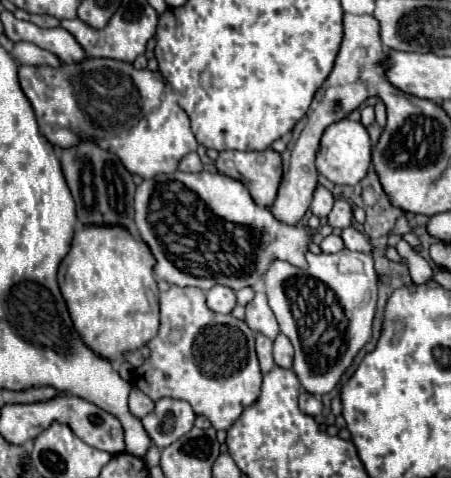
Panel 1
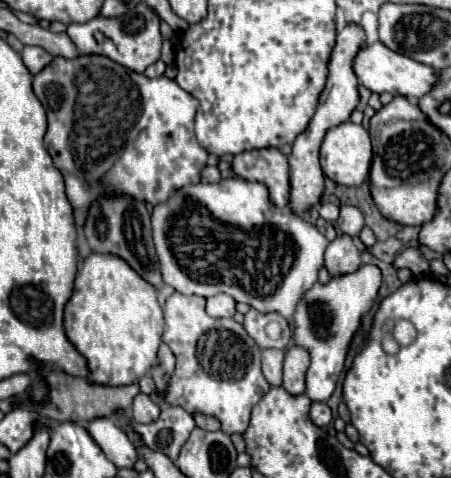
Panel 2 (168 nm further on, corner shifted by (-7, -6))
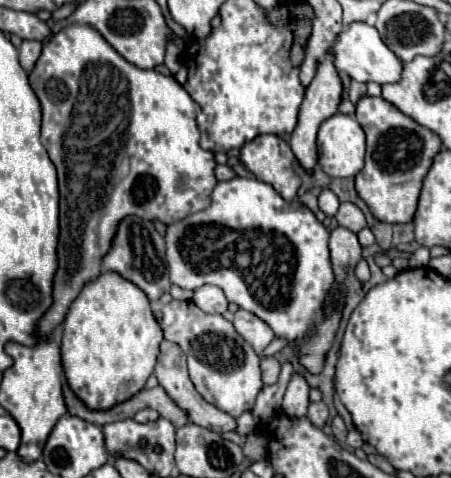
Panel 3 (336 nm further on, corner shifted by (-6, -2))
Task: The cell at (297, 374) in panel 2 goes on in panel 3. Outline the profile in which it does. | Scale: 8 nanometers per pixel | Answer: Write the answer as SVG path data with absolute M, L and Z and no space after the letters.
M293 376L283 396L281 410L289 418L305 418L309 406L309 386L303 376Z

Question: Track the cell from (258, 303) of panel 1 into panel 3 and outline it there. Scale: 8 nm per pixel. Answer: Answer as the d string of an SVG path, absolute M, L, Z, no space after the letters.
M237 310L235 312L233 326L243 336L243 340L253 346L253 350L257 354L261 350L265 350L271 344L271 340L275 338L273 330L261 318L255 318L255 314L251 314L247 310Z

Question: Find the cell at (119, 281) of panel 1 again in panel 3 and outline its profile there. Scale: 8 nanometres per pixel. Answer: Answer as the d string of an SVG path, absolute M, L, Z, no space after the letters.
M101 274L95 282L89 282L81 290L65 316L61 338L61 364L65 380L89 410L109 410L143 390L147 378L153 374L161 340L163 332L151 312L147 296L137 286L131 286L131 282L123 282L119 274Z

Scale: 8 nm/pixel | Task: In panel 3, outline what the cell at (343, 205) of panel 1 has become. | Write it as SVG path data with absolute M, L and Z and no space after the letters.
M341 202L339 212L337 212L335 218L337 218L339 226L343 226L343 228L355 232L355 234L367 226L363 212L355 204L351 204L351 202Z

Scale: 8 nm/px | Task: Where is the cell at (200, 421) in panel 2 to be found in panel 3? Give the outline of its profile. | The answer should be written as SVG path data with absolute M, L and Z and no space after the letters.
M163 340L161 342L161 354L159 354L159 360L157 360L157 366L155 366L155 376L159 380L159 384L167 390L167 394L177 402L177 406L181 406L187 414L189 414L189 420L193 424L199 424L203 428L209 428L209 430L221 430L221 432L231 432L231 430L237 430L237 420L225 412L221 412L219 408L211 406L209 402L205 402L197 390L193 388L191 380L189 380L189 374L187 374L187 362L185 362L185 354L183 350L169 342L169 340Z

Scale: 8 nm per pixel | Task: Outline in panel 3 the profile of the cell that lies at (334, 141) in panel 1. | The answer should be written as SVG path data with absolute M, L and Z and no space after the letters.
M333 114L327 118L317 136L319 166L325 174L347 178L363 168L365 132L349 114Z

